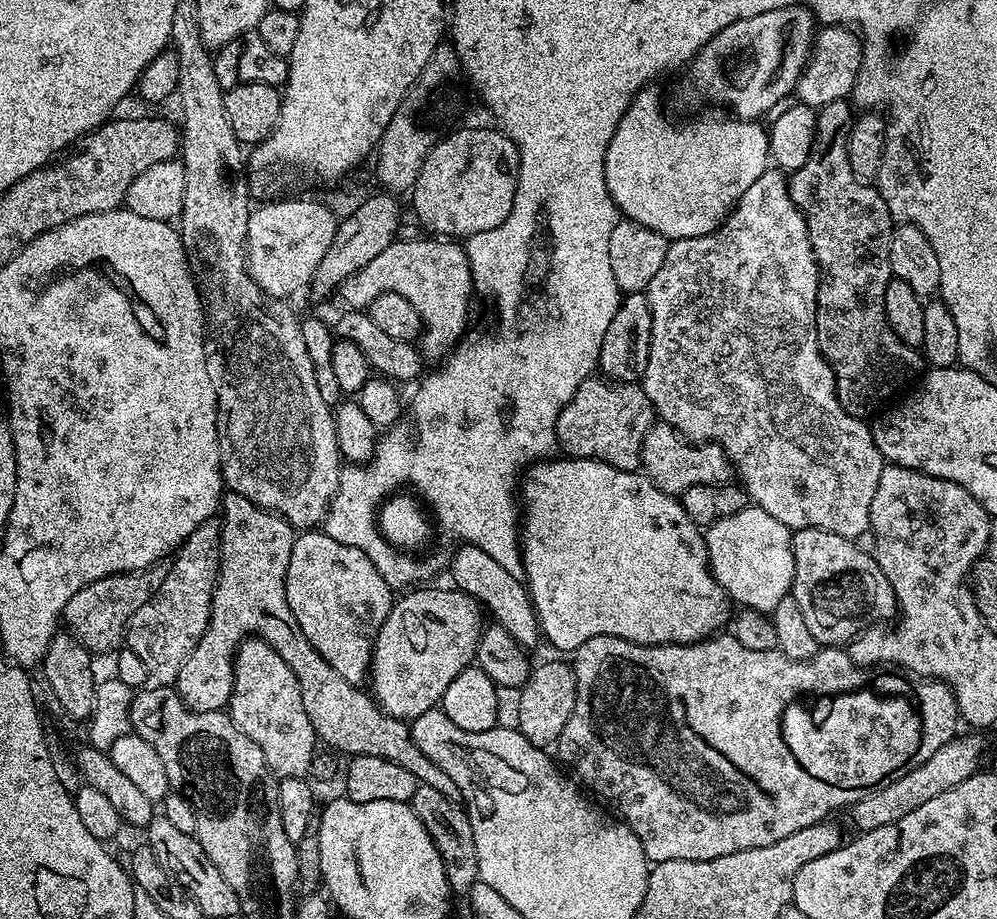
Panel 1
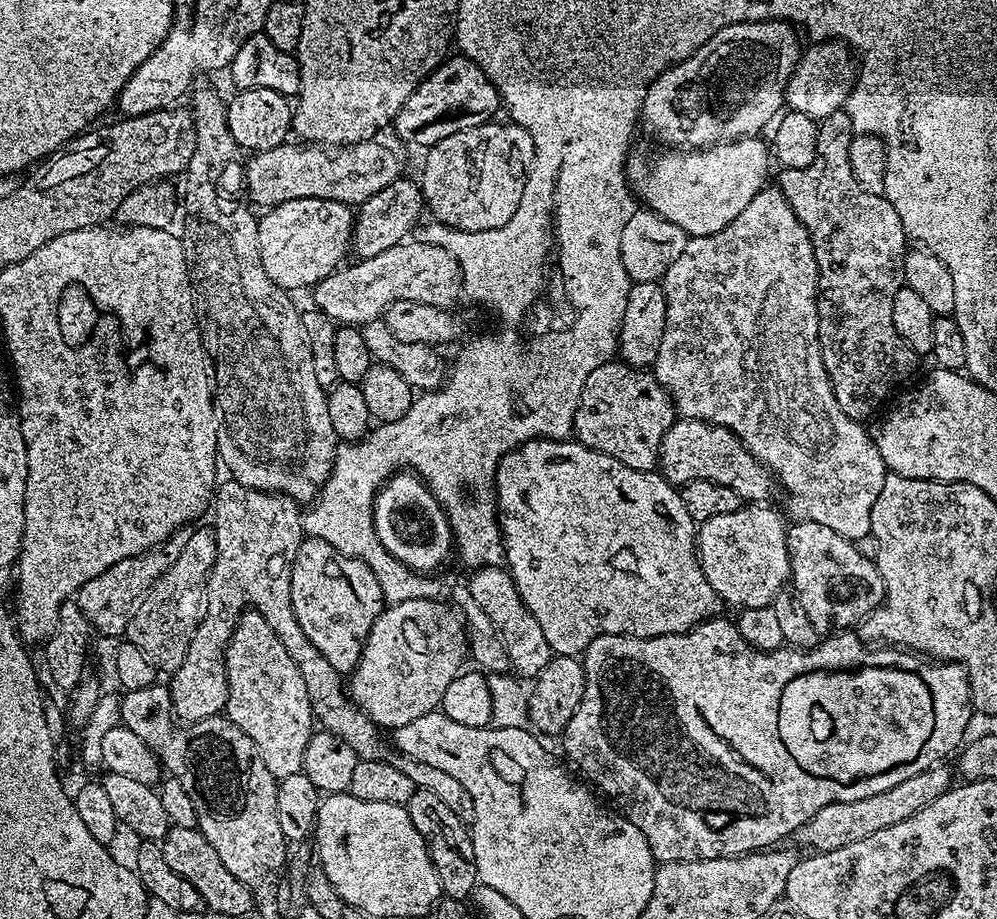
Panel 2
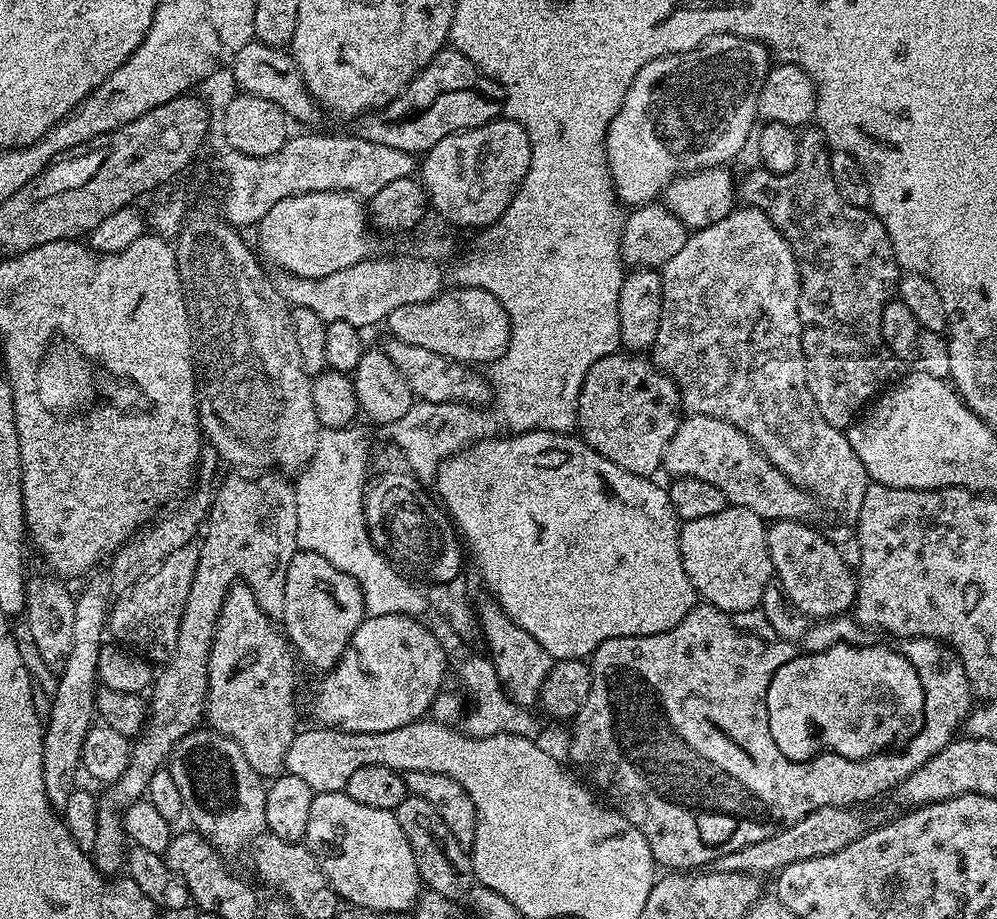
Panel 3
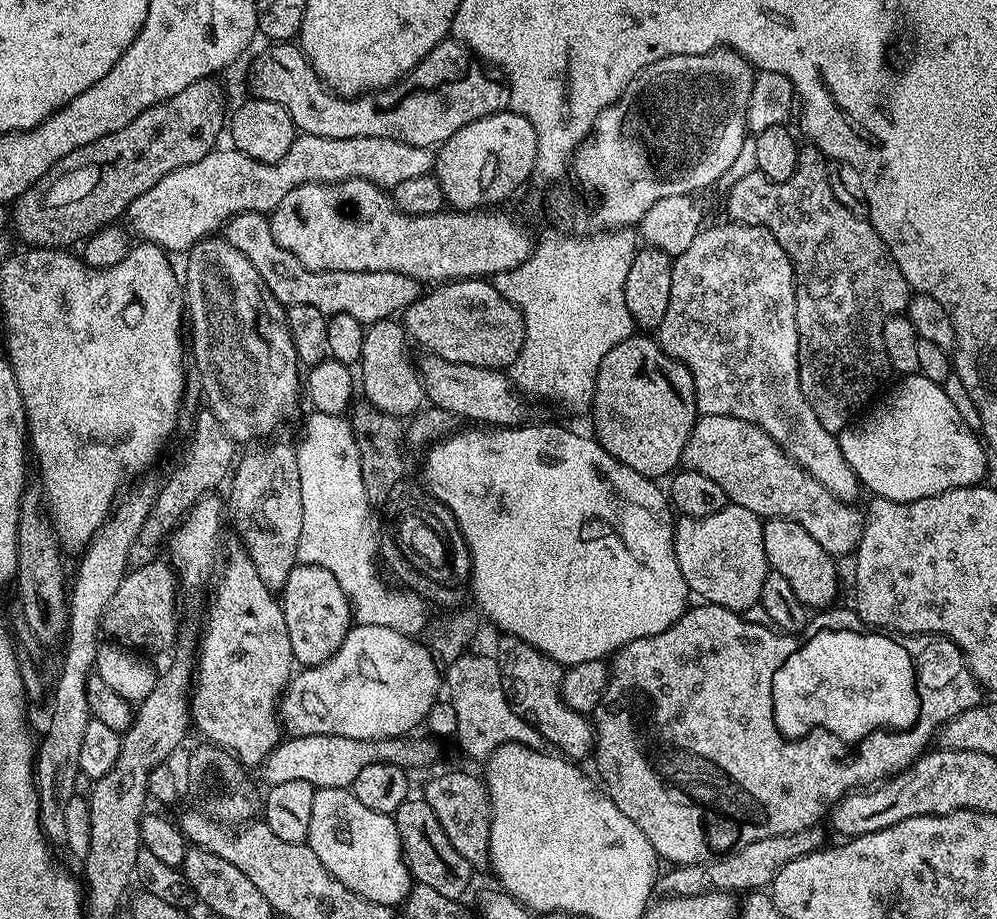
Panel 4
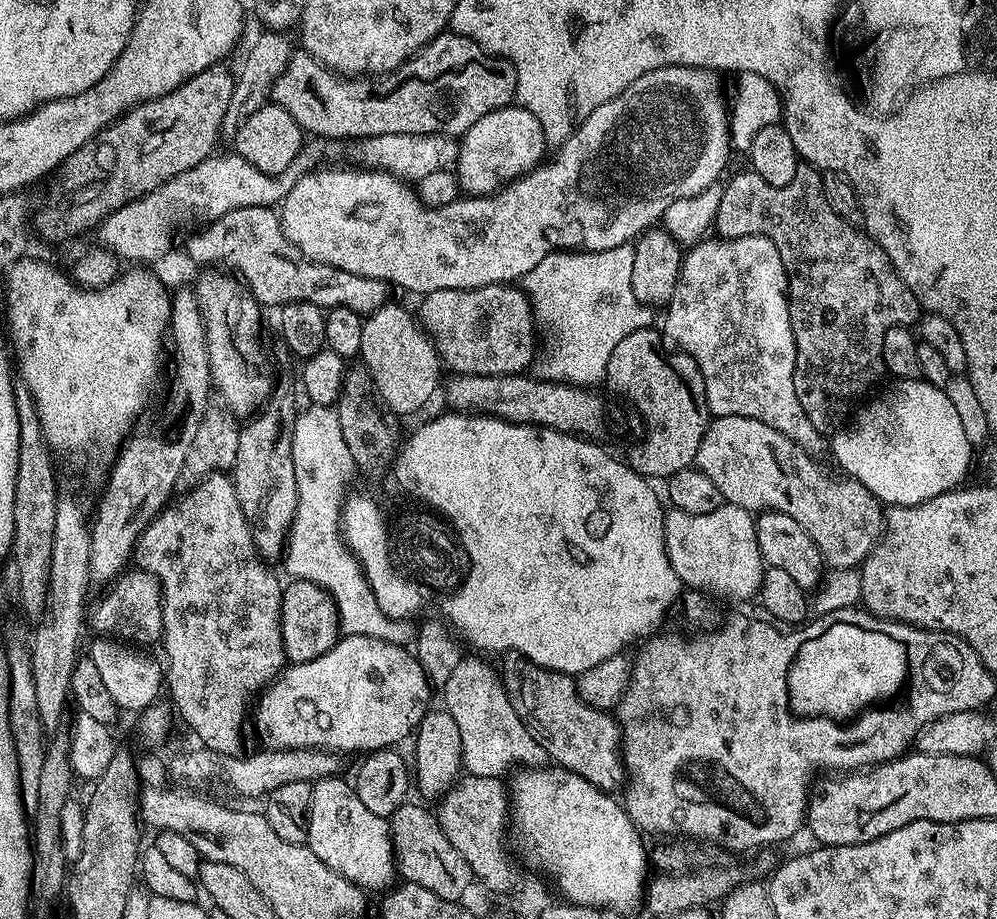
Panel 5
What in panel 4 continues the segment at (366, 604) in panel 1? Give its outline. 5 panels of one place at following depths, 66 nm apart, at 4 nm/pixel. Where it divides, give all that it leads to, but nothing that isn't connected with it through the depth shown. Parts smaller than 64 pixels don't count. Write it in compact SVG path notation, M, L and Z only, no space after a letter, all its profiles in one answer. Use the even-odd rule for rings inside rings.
M297 563L290 570L282 589L282 607L286 630L290 634L292 659L300 666L329 660L338 646L342 646L348 629L354 624L351 602L347 600L337 579L328 570L316 565Z

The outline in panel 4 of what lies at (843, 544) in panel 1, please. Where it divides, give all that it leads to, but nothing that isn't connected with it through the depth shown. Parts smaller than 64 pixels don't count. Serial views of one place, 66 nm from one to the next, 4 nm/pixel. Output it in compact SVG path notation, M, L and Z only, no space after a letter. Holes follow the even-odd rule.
M769 519L764 524L764 549L768 567L773 572L782 574L790 582L790 590L809 610L824 610L837 603L836 595L840 592L840 576L836 573L837 561L798 522Z

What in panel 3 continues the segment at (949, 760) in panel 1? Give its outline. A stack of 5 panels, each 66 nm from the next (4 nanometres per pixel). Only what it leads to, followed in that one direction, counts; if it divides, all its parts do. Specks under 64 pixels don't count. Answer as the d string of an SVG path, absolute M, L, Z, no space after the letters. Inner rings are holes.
M856 806L842 808L819 808L802 818L802 822L794 822L786 830L774 834L770 838L762 838L762 842L754 842L750 846L742 846L742 850L734 850L730 854L720 857L719 871L744 872L747 876L764 878L767 872L779 874L783 868L794 862L806 862L810 858L822 858L826 854L834 854L850 842L858 842L874 826L885 823L886 816L880 812L872 812L867 816Z

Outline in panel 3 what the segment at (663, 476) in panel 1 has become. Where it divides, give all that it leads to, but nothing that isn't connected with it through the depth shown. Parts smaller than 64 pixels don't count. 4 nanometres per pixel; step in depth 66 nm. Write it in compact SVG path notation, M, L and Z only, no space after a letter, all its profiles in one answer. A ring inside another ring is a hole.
M689 415L687 418L681 419L674 438L670 438L664 451L662 468L665 473L668 471L669 477L672 478L693 476L702 482L710 482L710 486L718 486L718 490L722 490L722 494L726 494L729 505L754 510L754 514L758 514L766 522L778 520L807 521L812 518L808 516L814 515L816 508L818 509L816 497L811 496L809 492L803 492L798 486L794 486L794 482L790 482L786 478L786 474L782 474L782 470L775 468L764 457L763 452L753 444L745 432L738 430L730 422L719 420L713 416Z

